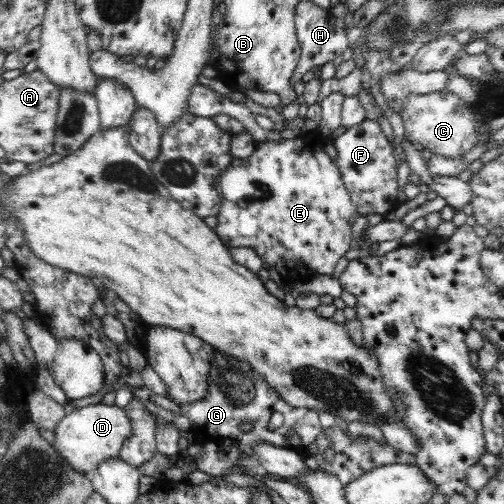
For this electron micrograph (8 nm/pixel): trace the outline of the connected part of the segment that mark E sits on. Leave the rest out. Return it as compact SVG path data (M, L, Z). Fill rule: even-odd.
M318 128L302 132L294 139L265 140L256 142L253 151L245 158L232 158L229 167L244 166L256 192L250 200L230 202L221 196L216 216L216 236L225 244L226 249L252 249L262 261L262 268L273 268L286 282L301 283L310 275L333 274L336 262L345 258L350 250L352 224L358 216L358 207L350 198L350 191L342 181L342 171L324 149L326 136Z

